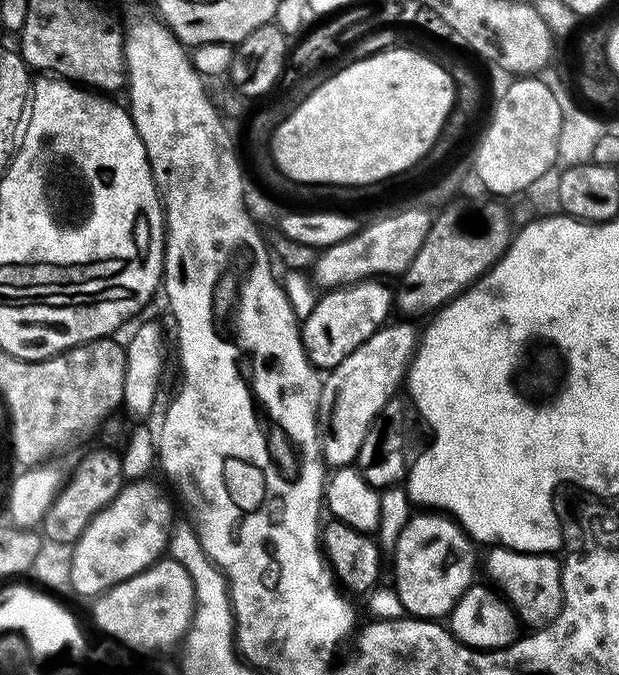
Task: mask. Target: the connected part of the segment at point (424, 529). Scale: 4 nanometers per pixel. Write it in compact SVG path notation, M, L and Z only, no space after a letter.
M436 510L417 511L402 526L402 534L398 534L392 556L392 568L396 571L396 581L394 587L398 598L401 599L405 613L411 614L416 618L444 618L451 613L452 608L462 598L462 594L474 583L476 568L478 572L478 556L473 541L467 532L447 514L441 514Z

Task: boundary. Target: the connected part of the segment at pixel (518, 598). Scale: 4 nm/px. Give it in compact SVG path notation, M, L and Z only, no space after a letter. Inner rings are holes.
M492 546L488 557L483 557L482 568L488 571L491 583L502 593L503 599L512 605L512 611L516 613L521 625L529 624L529 629L543 628L550 623L560 612L564 599L562 598L562 578L560 577L561 561L555 555L543 552L515 552L512 548Z

